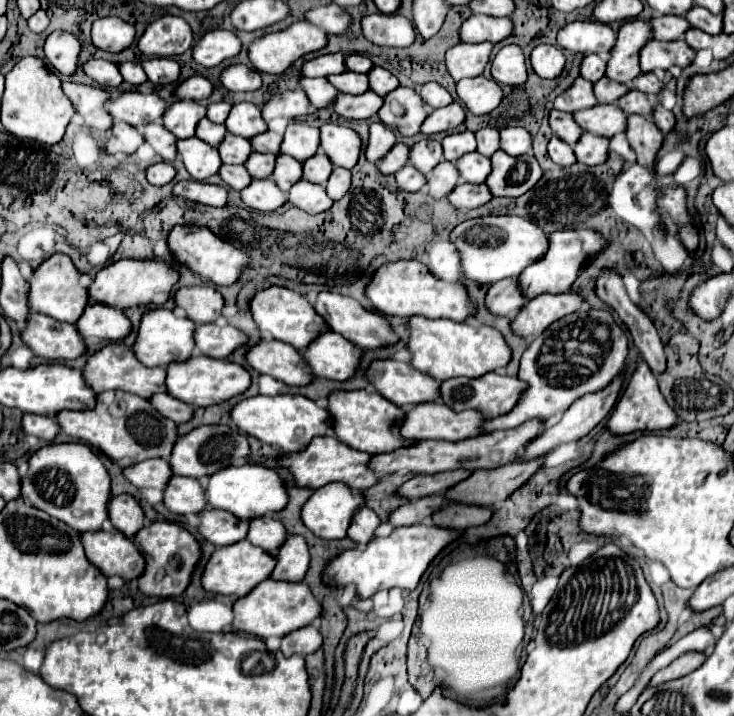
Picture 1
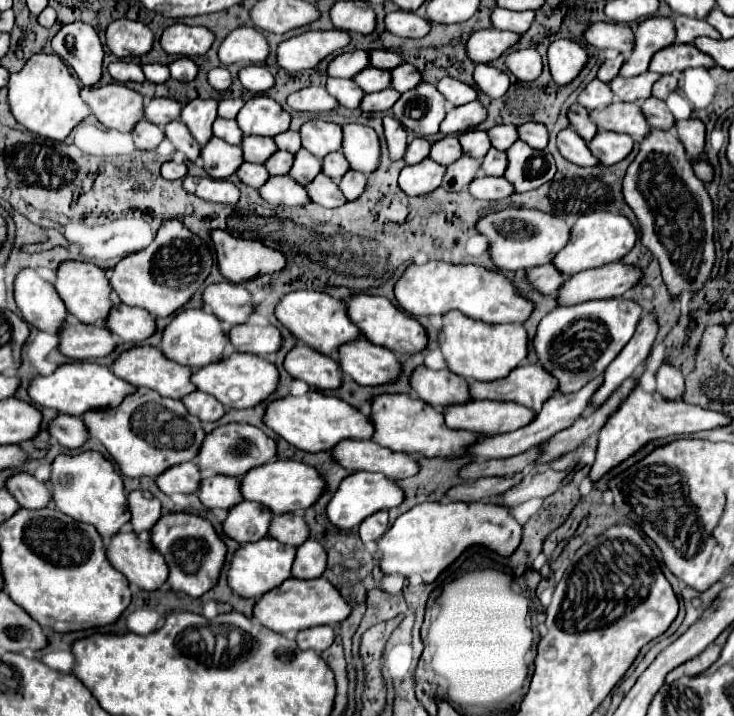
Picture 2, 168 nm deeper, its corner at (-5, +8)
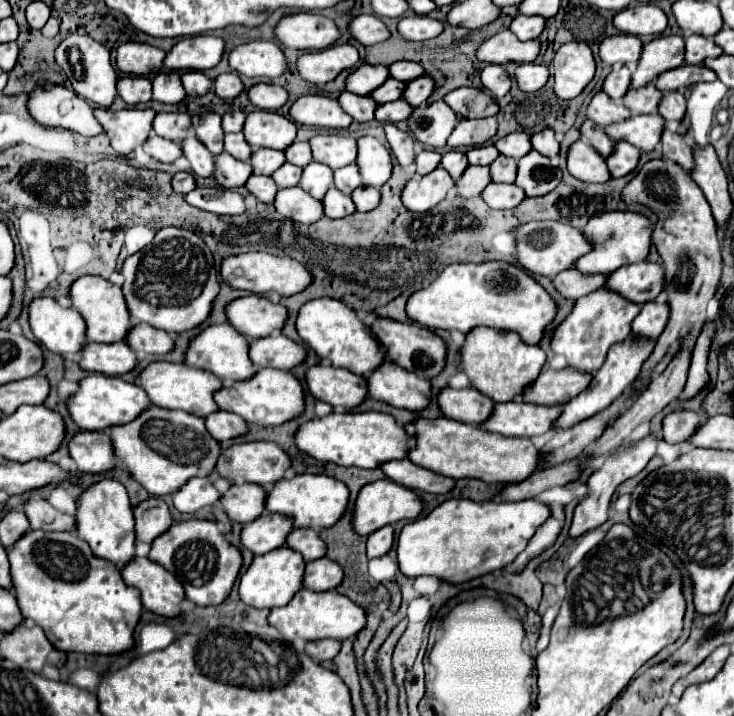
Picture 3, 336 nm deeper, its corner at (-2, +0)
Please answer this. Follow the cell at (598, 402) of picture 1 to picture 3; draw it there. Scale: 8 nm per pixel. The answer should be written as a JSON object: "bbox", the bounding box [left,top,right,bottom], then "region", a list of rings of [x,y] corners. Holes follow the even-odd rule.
{"bbox":[632,301,670,339],"region":[[[650,301],[642,307],[642,311],[632,321],[632,333],[640,335],[640,337],[656,339],[664,331],[668,317],[670,317],[670,309],[668,309],[666,301],[664,303]]]}

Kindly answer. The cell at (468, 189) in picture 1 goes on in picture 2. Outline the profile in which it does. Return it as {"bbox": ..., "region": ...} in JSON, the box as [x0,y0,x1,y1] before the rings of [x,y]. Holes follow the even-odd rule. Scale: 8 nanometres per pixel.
{"bbox":[469,175,513,201],"region":[[[479,175],[479,177],[475,177],[475,181],[471,181],[469,193],[475,199],[495,201],[495,199],[503,199],[503,197],[511,195],[513,187],[511,187],[511,183],[505,177],[485,177],[485,175]]]}

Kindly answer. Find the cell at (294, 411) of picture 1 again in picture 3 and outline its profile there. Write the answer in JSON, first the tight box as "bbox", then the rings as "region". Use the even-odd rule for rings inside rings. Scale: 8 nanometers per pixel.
{"bbox":[296,411,416,469],"region":[[[366,411],[366,413],[332,413],[328,417],[308,421],[296,433],[296,445],[300,451],[312,455],[318,461],[336,463],[342,467],[376,469],[382,463],[404,459],[416,437],[396,423],[392,415]]]}

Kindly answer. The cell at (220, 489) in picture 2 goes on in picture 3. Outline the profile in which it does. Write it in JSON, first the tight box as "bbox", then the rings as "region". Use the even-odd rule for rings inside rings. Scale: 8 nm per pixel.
{"bbox":[220,483,268,523],"region":[[[234,483],[220,501],[232,521],[248,523],[264,513],[264,493],[268,491],[256,483]]]}

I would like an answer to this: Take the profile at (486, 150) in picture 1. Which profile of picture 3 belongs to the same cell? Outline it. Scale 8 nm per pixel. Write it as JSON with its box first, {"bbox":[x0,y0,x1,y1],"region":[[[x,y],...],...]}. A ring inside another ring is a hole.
{"bbox":[494,133,532,159],"region":[[[510,133],[510,135],[502,137],[502,139],[498,139],[494,145],[502,155],[512,157],[512,159],[520,159],[526,153],[532,151],[532,143],[530,143],[528,133]]]}

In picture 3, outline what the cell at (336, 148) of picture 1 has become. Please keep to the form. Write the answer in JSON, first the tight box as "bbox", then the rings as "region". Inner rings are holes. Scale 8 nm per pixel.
{"bbox":[356,137,392,189],"region":[[[374,137],[358,139],[358,159],[356,159],[356,165],[360,169],[364,185],[372,185],[372,187],[378,187],[378,189],[392,175],[392,155]]]}

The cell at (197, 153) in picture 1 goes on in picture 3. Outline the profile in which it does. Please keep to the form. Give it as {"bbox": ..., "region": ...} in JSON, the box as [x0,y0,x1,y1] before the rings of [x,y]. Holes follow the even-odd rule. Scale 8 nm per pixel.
{"bbox":[214,153,252,189],"region":[[[222,153],[216,161],[214,177],[216,177],[218,185],[222,185],[222,187],[228,187],[228,189],[242,187],[250,175],[252,175],[252,165],[232,159],[232,155],[228,155],[228,153]]]}

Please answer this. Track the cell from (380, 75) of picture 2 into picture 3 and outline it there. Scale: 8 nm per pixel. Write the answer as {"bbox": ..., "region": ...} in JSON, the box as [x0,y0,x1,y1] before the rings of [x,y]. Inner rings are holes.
{"bbox":[370,77,406,105],"region":[[[388,77],[388,81],[386,81],[384,85],[380,85],[380,89],[374,89],[370,97],[372,97],[378,105],[382,105],[382,103],[390,103],[390,101],[400,99],[402,93],[404,93],[404,89],[406,89],[406,83]]]}

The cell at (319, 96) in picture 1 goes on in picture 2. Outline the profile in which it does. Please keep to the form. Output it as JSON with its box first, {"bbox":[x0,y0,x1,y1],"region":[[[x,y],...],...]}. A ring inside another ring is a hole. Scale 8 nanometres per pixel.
{"bbox":[327,79,363,109],"region":[[[327,79],[327,91],[339,101],[339,105],[355,109],[363,97],[363,91],[351,79]]]}

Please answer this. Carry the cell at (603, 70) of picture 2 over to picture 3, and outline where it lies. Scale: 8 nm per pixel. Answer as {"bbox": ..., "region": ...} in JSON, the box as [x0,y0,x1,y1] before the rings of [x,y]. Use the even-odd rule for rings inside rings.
{"bbox":[604,67,630,99],"region":[[[622,67],[620,71],[612,71],[604,81],[604,93],[612,99],[622,99],[624,93],[630,89],[630,69]]]}

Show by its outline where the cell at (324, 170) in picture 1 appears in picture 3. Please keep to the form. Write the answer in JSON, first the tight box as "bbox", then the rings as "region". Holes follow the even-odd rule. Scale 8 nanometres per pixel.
{"bbox":[334,163,362,195],"region":[[[352,163],[352,165],[346,165],[342,169],[336,169],[334,171],[334,187],[338,191],[342,191],[344,195],[350,195],[356,187],[362,185],[362,177],[358,173],[358,167]]]}

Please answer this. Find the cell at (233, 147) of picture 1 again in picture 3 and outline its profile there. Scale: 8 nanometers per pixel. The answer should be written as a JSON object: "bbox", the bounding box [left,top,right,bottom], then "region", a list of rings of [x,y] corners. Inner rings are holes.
{"bbox":[252,149,286,175],"region":[[[258,149],[252,153],[252,167],[254,175],[272,175],[276,169],[280,169],[286,163],[286,157],[282,151],[274,149]]]}

